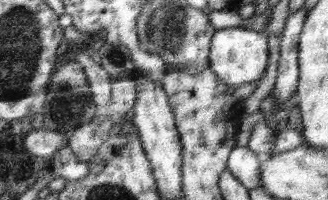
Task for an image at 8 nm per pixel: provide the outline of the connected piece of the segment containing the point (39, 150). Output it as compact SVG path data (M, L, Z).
M42 127L37 130L32 130L26 135L24 150L30 155L44 157L52 162L54 155L68 147L69 134L67 132L59 132L49 130L47 127Z

